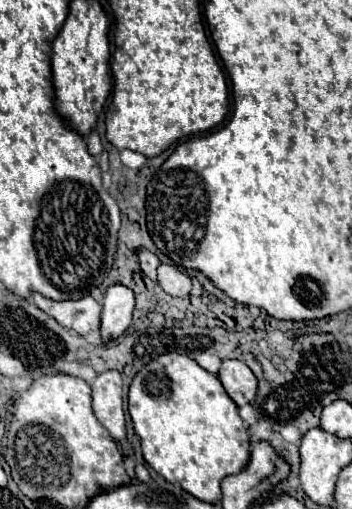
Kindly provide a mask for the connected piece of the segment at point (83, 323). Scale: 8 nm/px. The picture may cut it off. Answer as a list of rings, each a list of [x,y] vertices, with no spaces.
[[[33,294],[31,300],[49,316],[53,316],[61,326],[75,330],[79,336],[87,336],[93,330],[99,330],[99,314],[101,304],[91,298],[79,298],[79,300],[65,300],[65,302],[53,302],[51,298],[45,298],[43,294]]]

